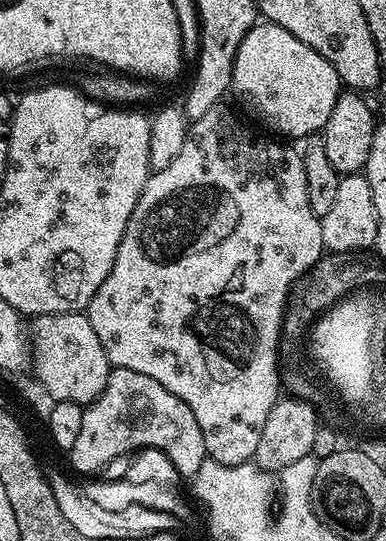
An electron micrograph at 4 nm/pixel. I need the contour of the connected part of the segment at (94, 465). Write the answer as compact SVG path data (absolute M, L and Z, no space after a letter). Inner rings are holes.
M112 367L108 372L106 389L94 400L87 404L82 413L82 429L74 441L74 445L66 453L66 459L72 462L72 467L85 477L95 476L95 471L111 465L115 459L131 456L144 448L162 450L166 457L173 462L180 477L191 477L198 473L202 461L206 458L206 445L202 441L202 429L198 429L198 421L194 413L190 413L190 405L186 405L174 393L170 393L154 377L146 377L146 373L134 373L134 369Z

